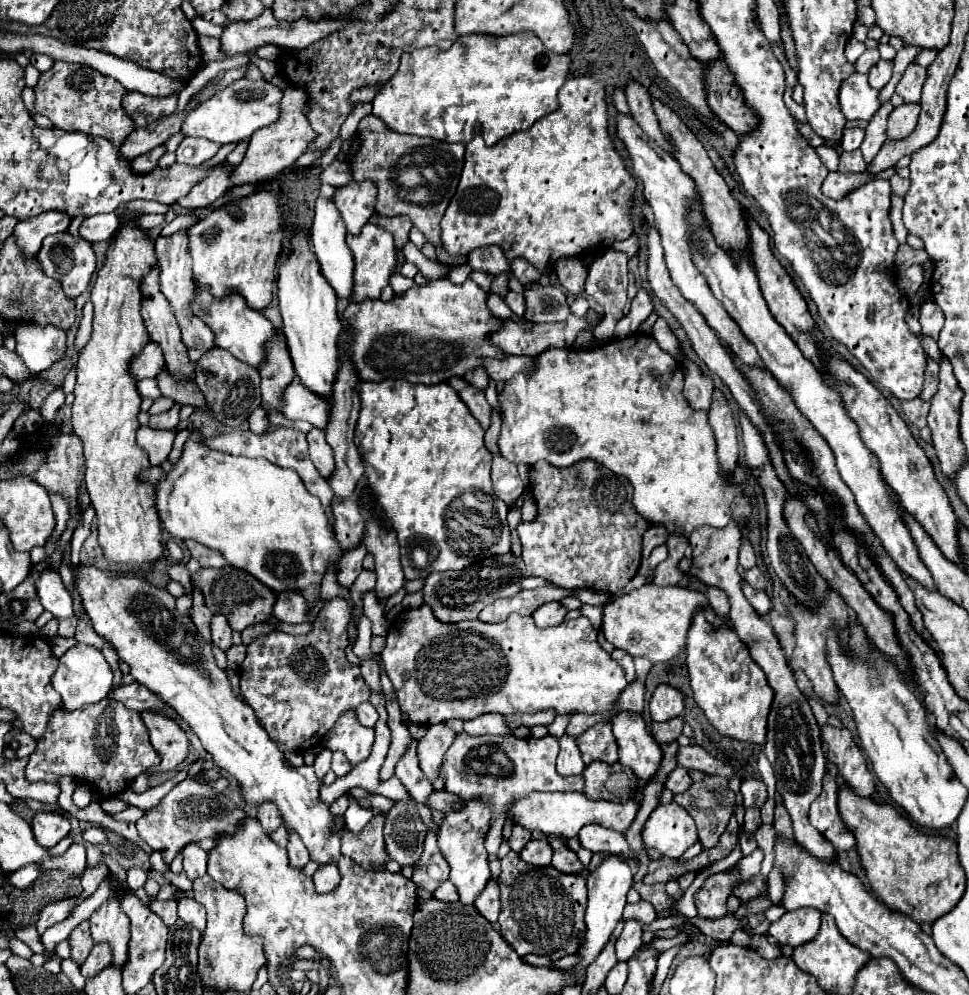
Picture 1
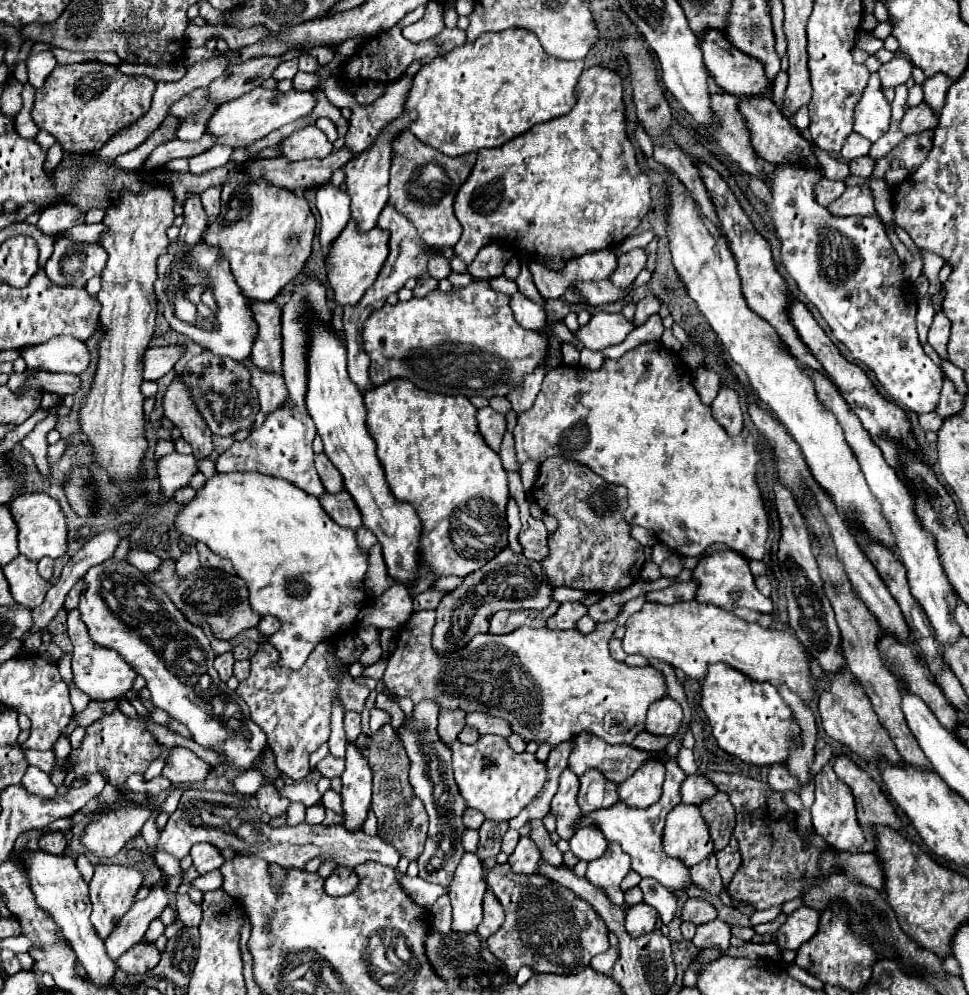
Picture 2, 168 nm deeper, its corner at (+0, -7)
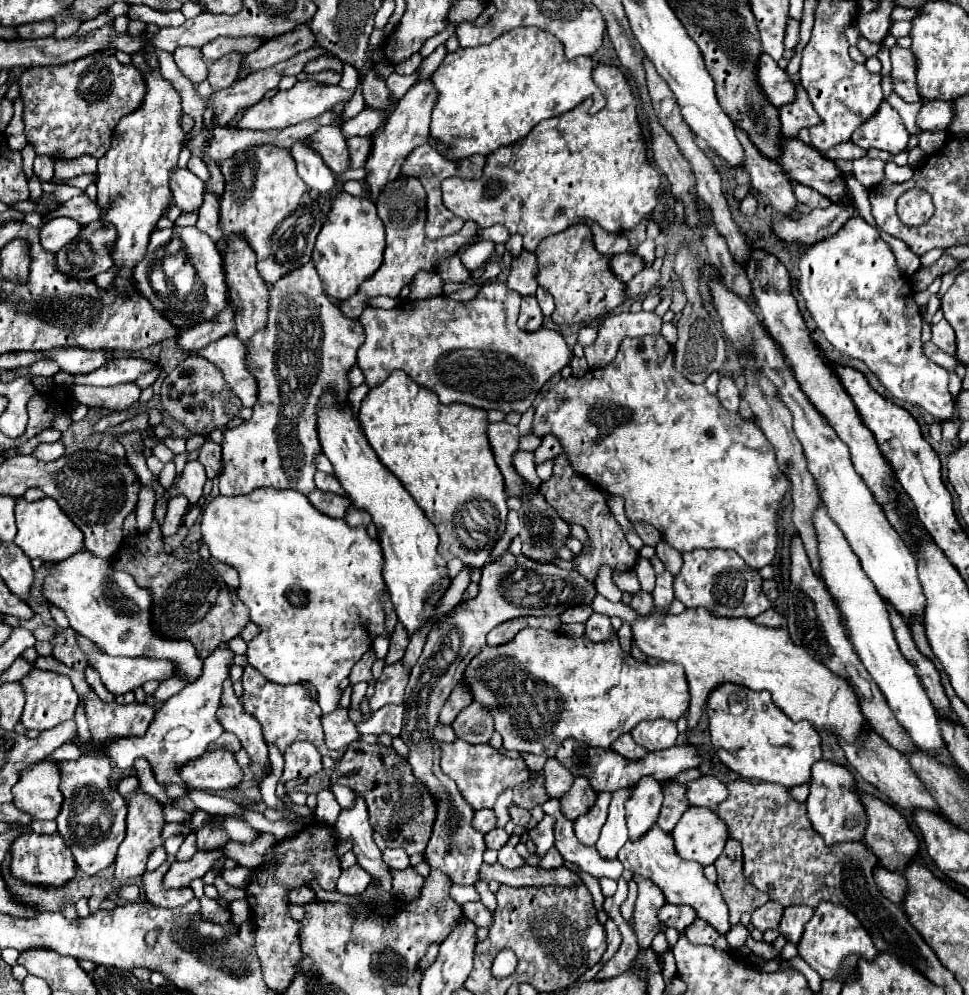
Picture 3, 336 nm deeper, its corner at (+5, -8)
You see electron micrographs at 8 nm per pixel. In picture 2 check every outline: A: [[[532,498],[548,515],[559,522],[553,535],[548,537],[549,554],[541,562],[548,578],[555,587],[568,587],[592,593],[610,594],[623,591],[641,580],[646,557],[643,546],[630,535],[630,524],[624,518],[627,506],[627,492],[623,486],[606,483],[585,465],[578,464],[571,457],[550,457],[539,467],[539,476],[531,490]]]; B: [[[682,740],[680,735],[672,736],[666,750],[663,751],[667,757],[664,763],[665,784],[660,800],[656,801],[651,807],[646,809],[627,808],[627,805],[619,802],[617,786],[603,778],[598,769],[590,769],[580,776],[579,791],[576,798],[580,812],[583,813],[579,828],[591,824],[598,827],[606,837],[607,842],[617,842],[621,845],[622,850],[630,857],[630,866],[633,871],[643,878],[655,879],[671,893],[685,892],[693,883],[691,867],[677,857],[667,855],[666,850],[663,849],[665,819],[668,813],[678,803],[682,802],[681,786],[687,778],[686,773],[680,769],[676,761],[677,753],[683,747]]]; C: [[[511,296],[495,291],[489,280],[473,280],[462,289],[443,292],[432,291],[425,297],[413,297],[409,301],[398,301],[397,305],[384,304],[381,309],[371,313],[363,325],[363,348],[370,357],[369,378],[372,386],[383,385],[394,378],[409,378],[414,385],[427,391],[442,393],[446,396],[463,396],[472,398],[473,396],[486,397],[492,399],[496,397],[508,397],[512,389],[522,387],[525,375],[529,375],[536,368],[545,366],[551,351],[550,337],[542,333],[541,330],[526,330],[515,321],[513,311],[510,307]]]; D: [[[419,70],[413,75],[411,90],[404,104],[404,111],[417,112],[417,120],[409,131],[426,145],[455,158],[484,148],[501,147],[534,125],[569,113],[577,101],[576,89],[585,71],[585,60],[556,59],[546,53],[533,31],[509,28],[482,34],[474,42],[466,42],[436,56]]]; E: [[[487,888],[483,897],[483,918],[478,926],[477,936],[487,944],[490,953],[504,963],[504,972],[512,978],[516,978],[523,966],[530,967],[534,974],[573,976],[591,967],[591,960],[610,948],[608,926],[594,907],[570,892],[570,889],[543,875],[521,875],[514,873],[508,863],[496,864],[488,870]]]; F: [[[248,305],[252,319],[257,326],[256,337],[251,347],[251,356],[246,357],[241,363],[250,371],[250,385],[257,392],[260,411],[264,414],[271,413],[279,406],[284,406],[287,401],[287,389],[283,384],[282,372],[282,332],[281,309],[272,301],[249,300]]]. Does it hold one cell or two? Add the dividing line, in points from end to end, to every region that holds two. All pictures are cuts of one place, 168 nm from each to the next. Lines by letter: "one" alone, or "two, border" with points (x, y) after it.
A: one
B: two, border (618, 803), (606, 808), (599, 808), (583, 816)
C: one
D: one
E: two, border (487, 889), (495, 896), (503, 908), (504, 919), (501, 925), (485, 942)
F: two, border (251, 355), (253, 362), (260, 368), (280, 373)

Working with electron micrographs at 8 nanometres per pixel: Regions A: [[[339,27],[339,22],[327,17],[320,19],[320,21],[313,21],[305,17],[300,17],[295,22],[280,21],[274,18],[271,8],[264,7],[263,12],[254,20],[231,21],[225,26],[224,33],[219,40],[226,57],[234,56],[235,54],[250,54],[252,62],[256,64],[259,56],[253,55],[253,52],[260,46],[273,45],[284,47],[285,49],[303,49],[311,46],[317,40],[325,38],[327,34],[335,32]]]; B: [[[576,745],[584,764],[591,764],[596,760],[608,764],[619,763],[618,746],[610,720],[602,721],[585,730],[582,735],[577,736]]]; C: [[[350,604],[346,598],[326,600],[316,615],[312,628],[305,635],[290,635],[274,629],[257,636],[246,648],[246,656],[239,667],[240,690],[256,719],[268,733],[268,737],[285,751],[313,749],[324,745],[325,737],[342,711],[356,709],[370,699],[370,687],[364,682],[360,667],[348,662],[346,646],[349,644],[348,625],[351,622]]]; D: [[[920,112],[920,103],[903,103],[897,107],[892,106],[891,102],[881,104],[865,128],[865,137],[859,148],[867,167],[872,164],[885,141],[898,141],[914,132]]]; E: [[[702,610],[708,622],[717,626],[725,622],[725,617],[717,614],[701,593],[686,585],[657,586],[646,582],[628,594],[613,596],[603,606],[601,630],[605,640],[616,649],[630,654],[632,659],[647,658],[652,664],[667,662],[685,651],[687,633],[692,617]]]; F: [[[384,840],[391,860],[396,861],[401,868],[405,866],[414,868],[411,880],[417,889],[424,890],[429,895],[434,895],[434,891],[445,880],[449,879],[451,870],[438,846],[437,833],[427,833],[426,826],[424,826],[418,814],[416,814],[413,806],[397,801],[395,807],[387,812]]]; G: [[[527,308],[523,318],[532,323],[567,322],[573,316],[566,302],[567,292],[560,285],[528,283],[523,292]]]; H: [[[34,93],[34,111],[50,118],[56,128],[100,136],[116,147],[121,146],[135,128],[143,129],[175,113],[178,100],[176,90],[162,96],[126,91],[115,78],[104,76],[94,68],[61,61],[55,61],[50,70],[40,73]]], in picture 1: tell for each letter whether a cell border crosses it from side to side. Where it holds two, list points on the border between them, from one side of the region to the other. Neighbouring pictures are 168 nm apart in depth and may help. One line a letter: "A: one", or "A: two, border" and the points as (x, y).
A: one
B: one
C: one
D: two, border (895, 107), (887, 116), (885, 127), (887, 139)
E: one
F: two, border (427, 833), (423, 841), (423, 849), (413, 867)
G: one
H: two, border (127, 91), (121, 96), (121, 107), (135, 127)

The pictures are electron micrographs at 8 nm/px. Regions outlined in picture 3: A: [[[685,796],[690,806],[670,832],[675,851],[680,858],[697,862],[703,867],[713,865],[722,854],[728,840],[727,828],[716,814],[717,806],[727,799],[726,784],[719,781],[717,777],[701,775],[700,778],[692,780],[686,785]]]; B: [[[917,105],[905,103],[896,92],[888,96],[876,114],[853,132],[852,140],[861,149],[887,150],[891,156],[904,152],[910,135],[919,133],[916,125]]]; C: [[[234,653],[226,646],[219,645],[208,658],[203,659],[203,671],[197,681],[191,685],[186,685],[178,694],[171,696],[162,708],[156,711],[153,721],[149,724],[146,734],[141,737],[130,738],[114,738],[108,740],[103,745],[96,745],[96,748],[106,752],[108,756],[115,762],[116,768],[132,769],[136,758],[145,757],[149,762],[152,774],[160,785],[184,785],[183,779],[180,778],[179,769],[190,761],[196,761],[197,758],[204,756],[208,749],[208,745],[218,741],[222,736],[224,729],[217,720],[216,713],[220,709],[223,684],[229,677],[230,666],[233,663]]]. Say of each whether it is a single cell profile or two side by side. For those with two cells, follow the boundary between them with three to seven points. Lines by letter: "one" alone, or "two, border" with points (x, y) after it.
A: two, border (690, 806), (703, 806), (715, 811)
B: two, border (885, 101), (898, 114), (909, 135)
C: one

